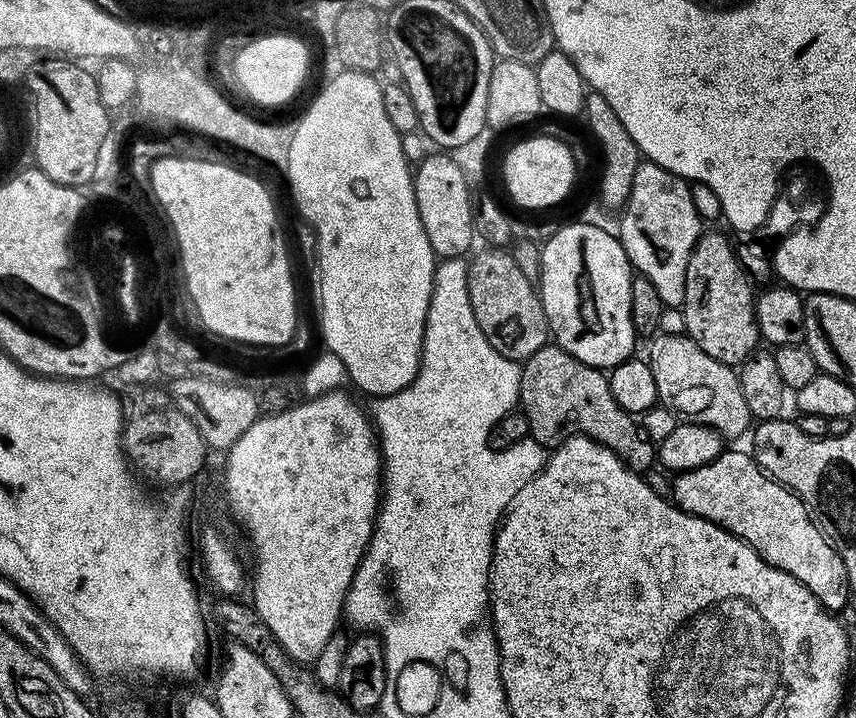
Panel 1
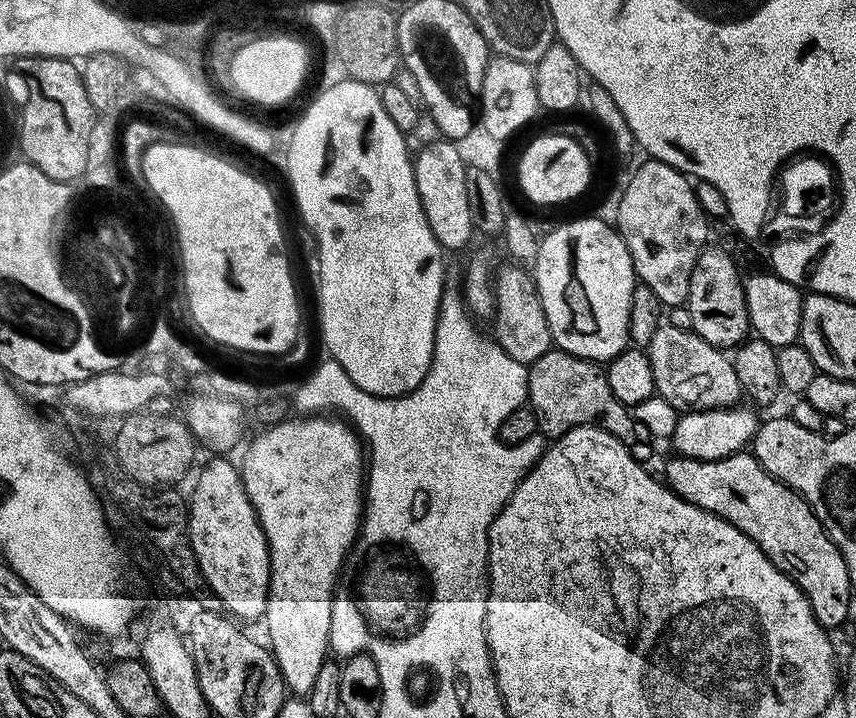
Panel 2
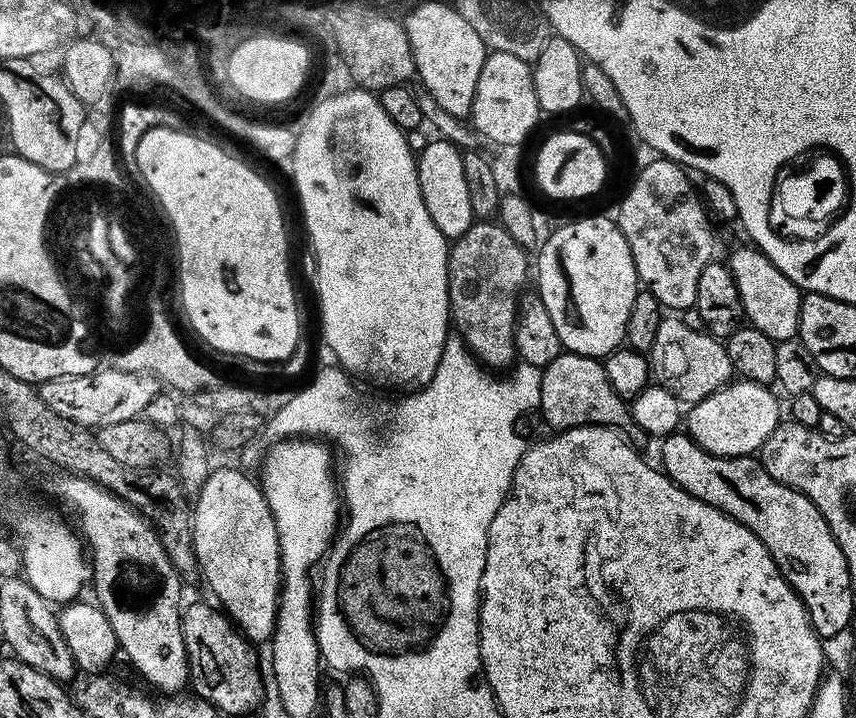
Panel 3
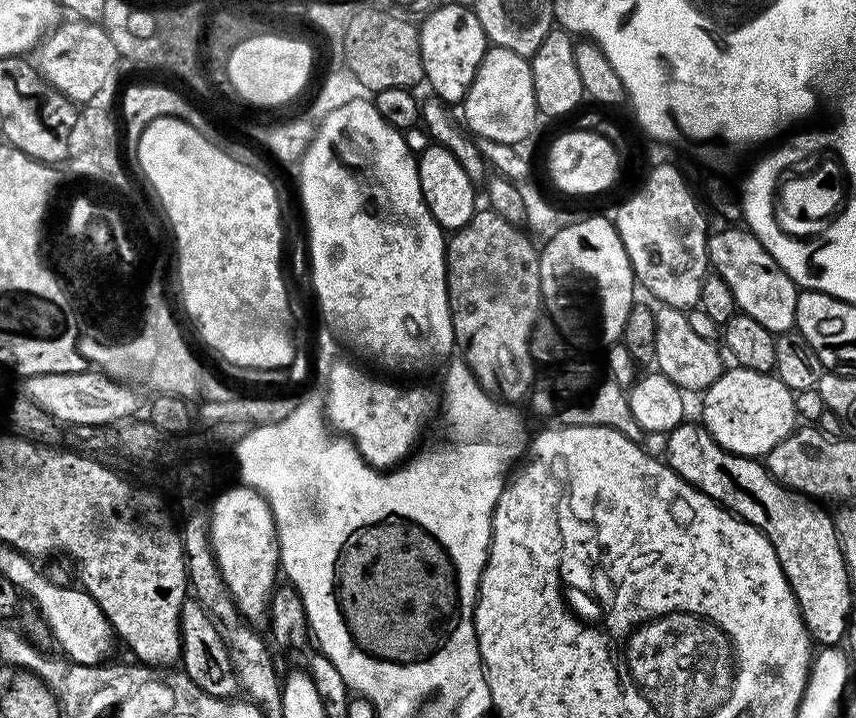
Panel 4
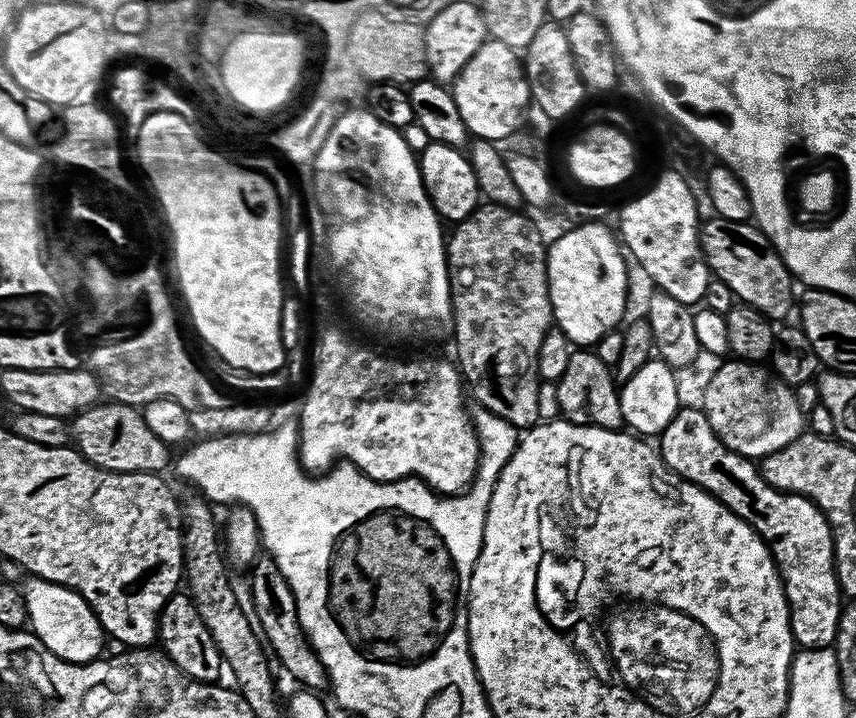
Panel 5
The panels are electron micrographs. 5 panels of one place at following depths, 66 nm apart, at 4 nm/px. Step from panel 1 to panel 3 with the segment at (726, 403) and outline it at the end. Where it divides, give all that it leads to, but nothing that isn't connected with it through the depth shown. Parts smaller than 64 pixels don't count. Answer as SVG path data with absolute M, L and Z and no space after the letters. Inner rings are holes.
M661 319L650 353L651 379L659 387L670 390L670 394L688 406L714 394L734 376L725 345L707 331L696 328L691 328L680 320Z

